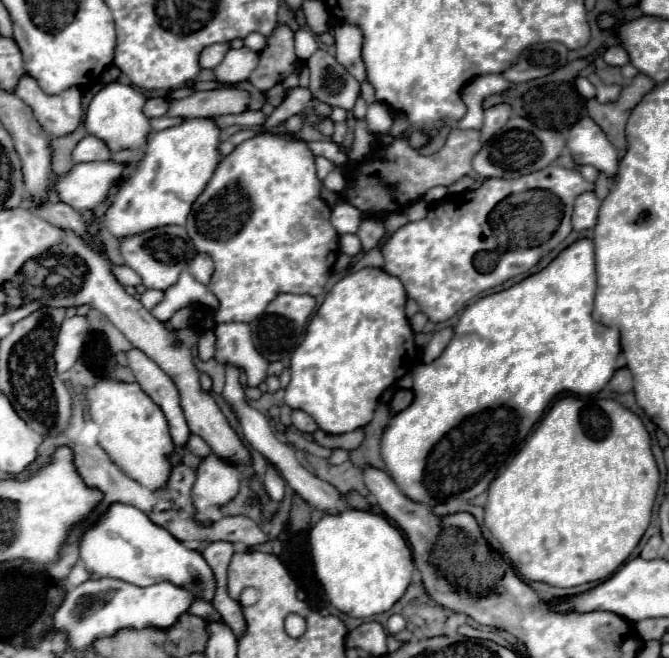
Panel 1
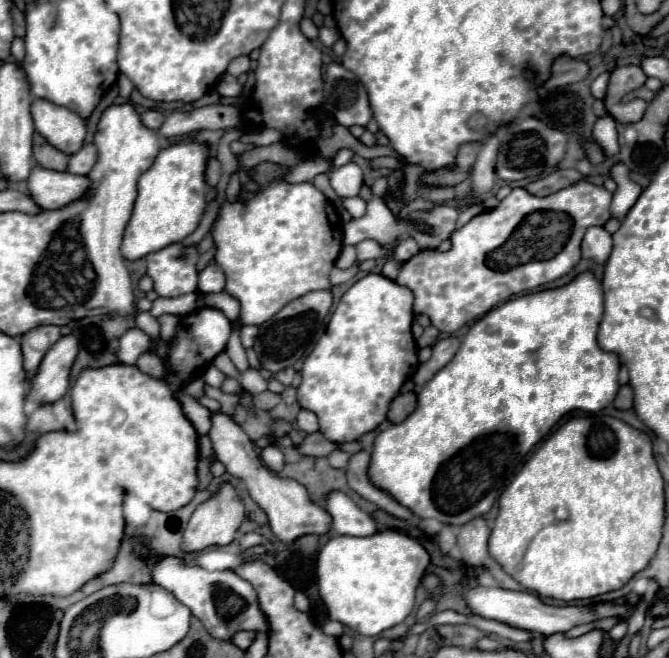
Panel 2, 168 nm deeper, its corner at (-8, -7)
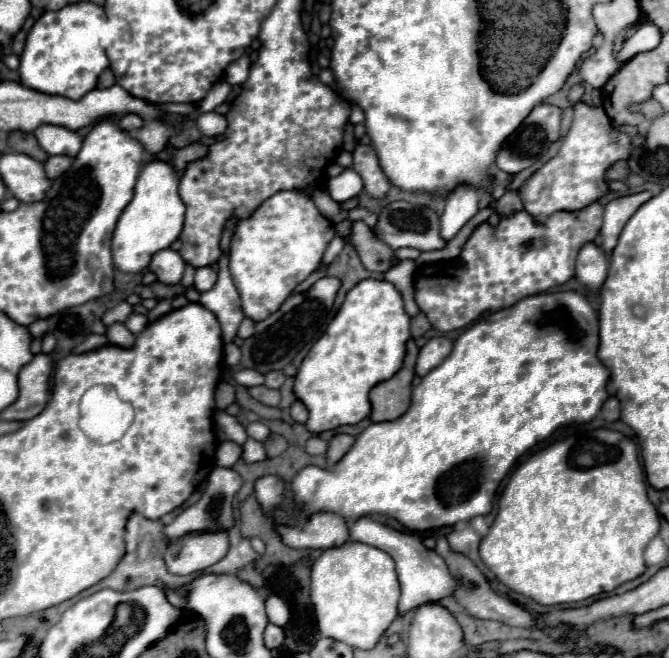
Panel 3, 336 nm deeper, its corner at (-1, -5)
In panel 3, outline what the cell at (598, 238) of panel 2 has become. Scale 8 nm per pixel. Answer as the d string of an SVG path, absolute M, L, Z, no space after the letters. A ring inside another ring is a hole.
M588 244L576 260L576 278L590 290L600 290L608 276L608 258L600 246Z

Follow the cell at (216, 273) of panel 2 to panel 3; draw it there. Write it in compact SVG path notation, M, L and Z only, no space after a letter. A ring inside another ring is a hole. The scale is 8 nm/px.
M212 266L198 268L196 270L196 278L194 278L194 288L198 292L206 292L206 290L210 290L216 284L216 278L218 278L216 268L212 268Z

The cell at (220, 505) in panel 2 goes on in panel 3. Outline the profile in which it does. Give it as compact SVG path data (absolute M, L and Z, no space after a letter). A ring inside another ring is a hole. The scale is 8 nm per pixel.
M200 534L200 538L184 538L184 542L172 542L164 552L164 562L170 574L188 576L204 572L220 562L228 552L228 534Z

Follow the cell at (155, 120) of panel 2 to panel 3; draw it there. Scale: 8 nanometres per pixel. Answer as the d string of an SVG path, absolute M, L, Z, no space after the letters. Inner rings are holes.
M126 114L126 116L122 116L122 120L118 122L118 126L120 126L122 130L126 130L126 132L134 132L134 130L138 130L142 124L144 124L144 120L142 120L142 118L136 118L136 114Z

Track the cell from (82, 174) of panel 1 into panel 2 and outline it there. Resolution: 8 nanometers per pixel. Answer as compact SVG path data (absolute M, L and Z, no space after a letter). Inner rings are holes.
M33 168L29 176L29 192L33 200L47 210L61 210L71 202L83 200L91 192L89 176L75 176L71 172L51 172Z

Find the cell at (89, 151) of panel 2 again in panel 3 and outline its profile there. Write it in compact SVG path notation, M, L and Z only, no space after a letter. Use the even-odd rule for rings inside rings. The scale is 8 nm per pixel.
M50 156L44 162L44 172L50 180L56 180L58 176L62 176L68 170L70 164L72 164L72 158L68 158L68 156Z

